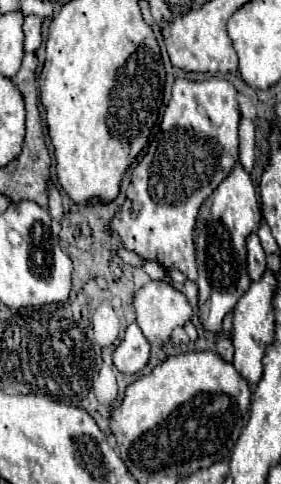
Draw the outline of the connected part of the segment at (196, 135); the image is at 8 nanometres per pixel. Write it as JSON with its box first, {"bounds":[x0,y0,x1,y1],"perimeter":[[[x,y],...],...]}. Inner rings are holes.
{"bounds":[113,78,241,280],"perimeter":[[[177,78],[159,132],[149,142],[147,154],[133,164],[135,198],[125,198],[121,210],[113,216],[113,228],[127,250],[157,260],[163,268],[179,270],[189,280],[197,280],[191,238],[199,206],[239,158],[237,126],[241,114],[235,94],[233,84],[221,78],[201,82]]]}

